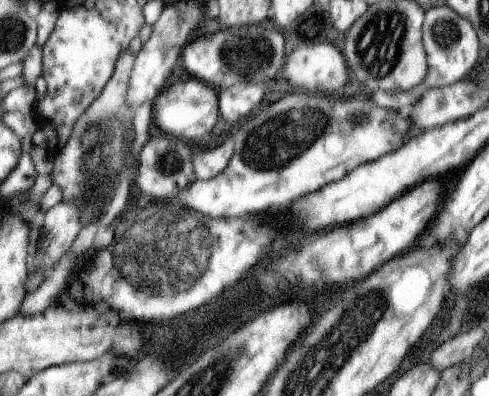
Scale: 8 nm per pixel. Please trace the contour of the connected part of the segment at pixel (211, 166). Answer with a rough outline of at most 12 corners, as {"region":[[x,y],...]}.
{"region":[[231,138],[192,156],[195,180],[217,176],[234,149]]}

